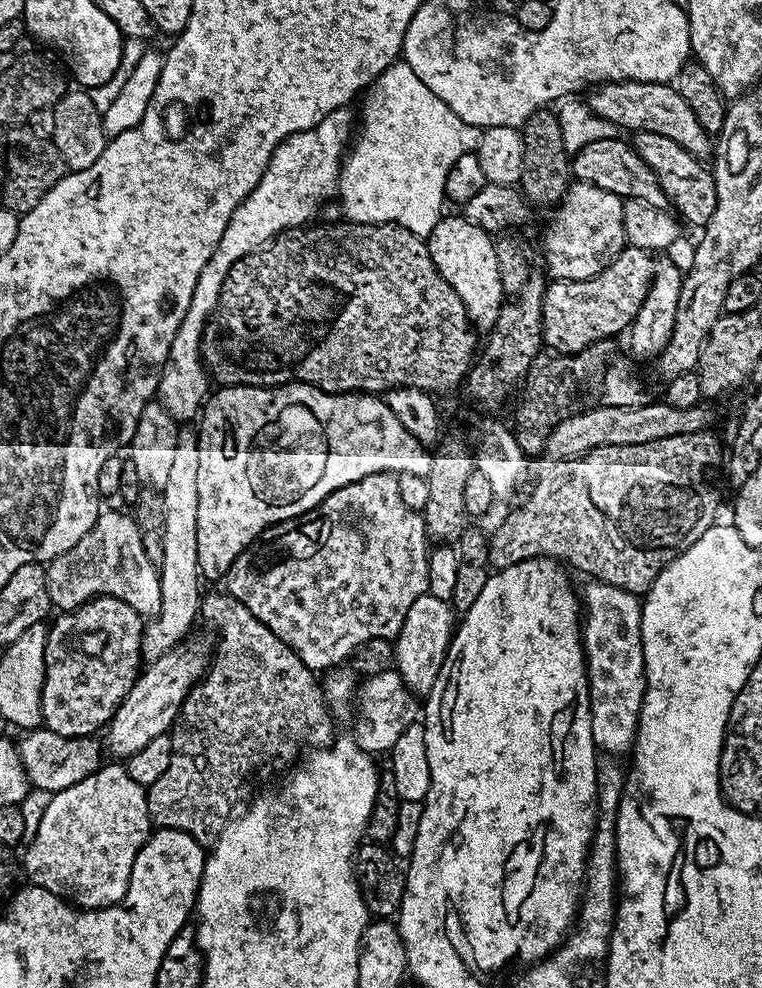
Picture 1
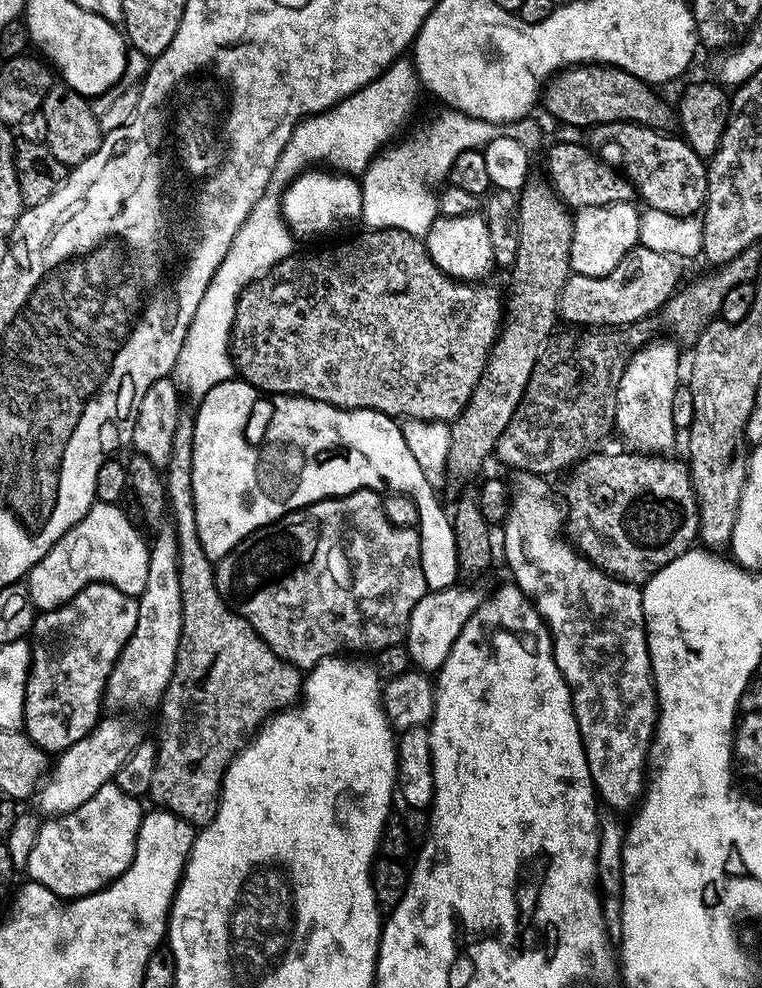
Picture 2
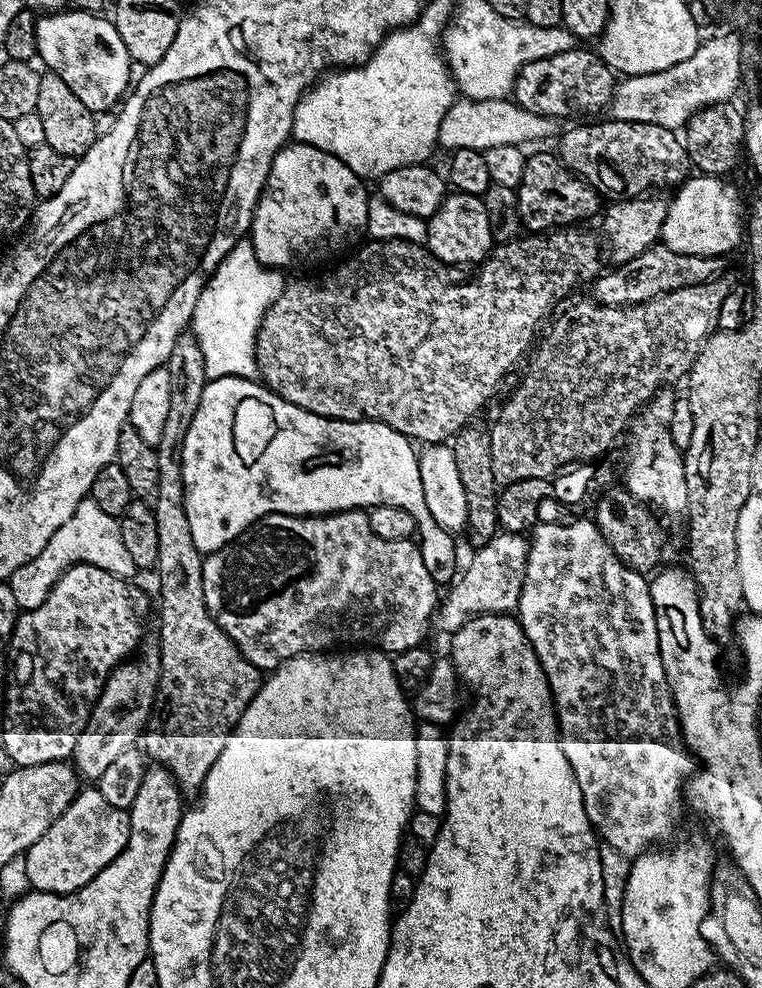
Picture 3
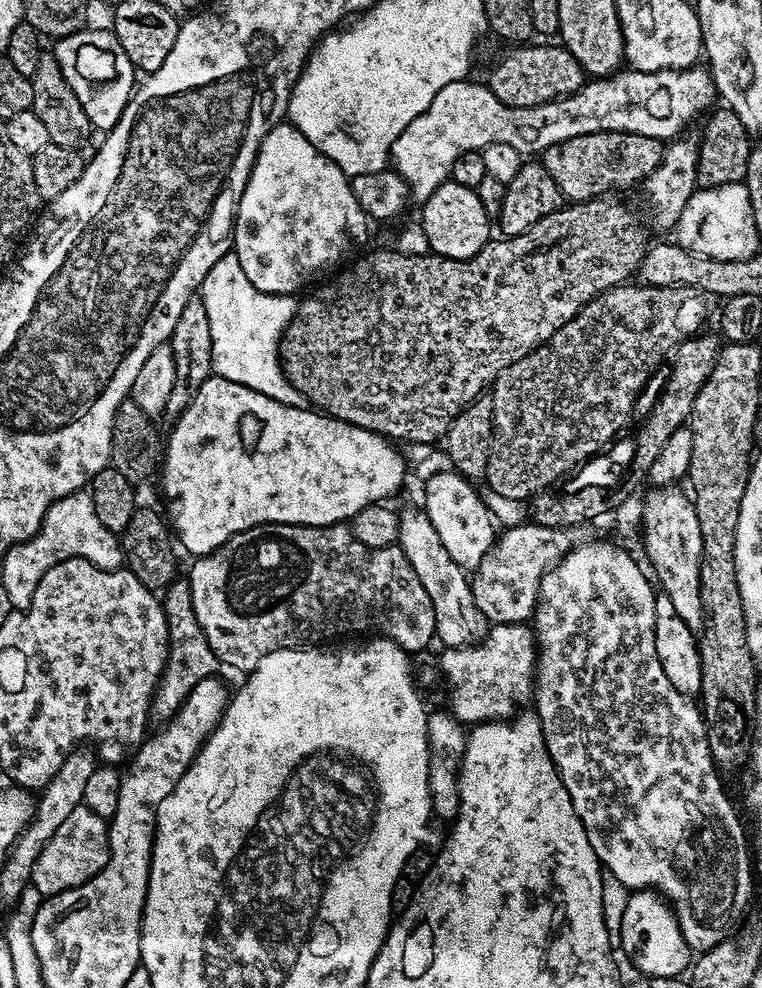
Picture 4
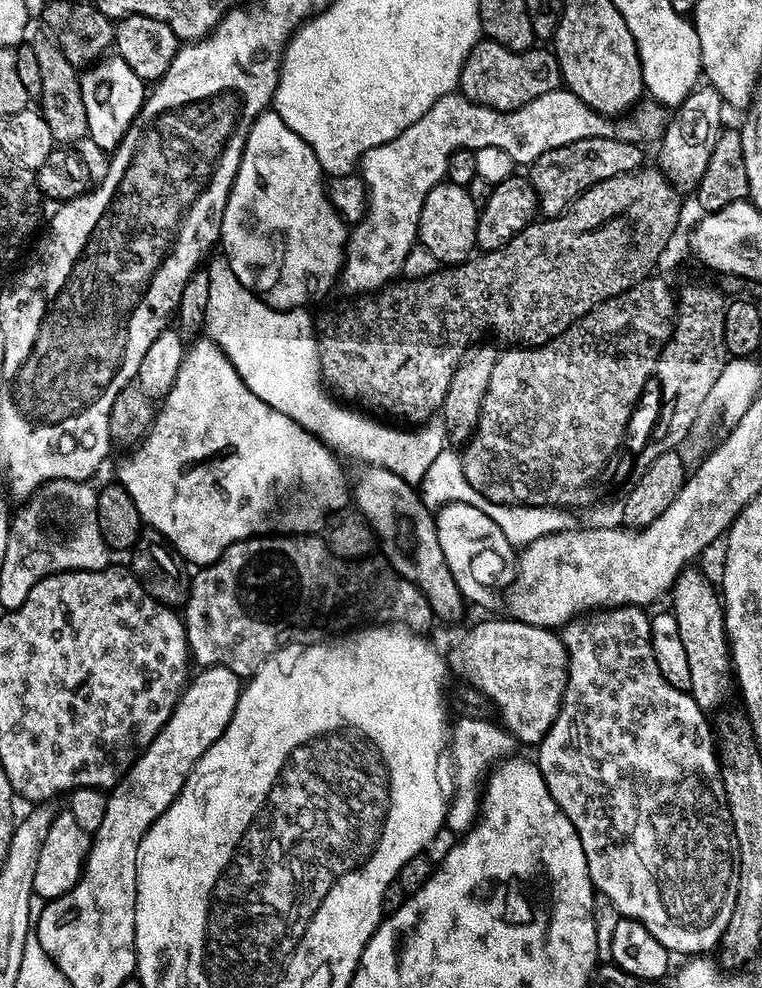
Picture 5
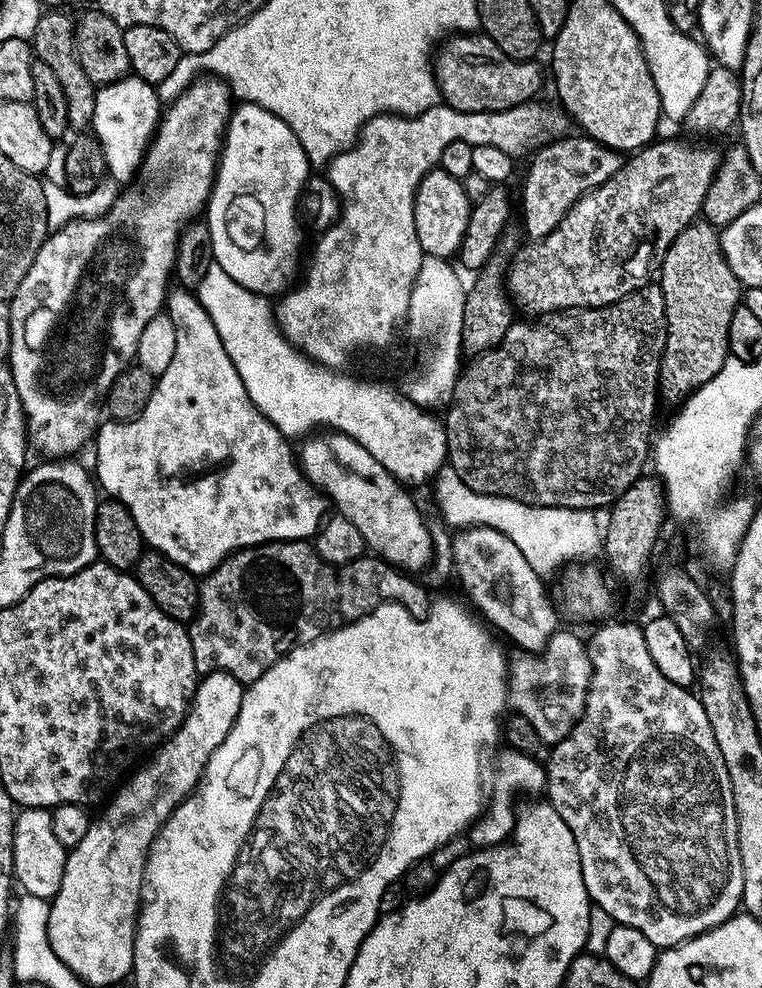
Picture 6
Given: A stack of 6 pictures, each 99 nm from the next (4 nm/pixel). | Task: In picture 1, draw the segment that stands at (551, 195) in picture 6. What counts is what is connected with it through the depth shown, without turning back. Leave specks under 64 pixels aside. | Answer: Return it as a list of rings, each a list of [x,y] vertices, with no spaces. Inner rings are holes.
[[[637,132],[631,137],[630,143],[642,162],[646,162],[650,170],[654,170],[654,178],[658,178],[669,205],[685,225],[688,223],[703,226],[710,222],[710,218],[714,218],[714,210],[718,206],[718,190],[709,165],[703,159],[691,156],[665,135]]]

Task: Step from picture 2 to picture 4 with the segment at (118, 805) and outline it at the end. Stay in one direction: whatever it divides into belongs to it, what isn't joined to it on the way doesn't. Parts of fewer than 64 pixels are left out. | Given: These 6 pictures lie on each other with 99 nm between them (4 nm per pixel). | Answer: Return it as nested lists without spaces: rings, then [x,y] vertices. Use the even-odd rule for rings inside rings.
[[[84,803],[77,806],[70,818],[66,818],[66,822],[54,830],[54,838],[46,842],[42,854],[38,854],[32,871],[31,887],[37,888],[41,897],[47,898],[82,886],[97,876],[108,864],[108,825],[109,821],[105,817],[94,814],[94,810],[87,808]]]

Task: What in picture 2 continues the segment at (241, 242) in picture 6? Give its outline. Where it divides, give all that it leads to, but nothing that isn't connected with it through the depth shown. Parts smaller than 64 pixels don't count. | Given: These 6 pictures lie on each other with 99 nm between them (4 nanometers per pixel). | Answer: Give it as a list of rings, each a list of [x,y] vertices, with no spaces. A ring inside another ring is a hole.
[[[305,170],[283,189],[280,212],[293,237],[328,236],[362,217],[360,180],[335,170]]]

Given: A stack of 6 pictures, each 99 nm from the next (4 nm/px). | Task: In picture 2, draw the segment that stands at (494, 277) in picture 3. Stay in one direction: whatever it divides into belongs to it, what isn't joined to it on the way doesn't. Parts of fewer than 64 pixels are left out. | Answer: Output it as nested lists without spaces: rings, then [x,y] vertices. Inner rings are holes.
[[[377,228],[364,230],[361,236],[356,236],[329,252],[320,252],[317,256],[290,255],[281,260],[269,275],[249,284],[236,304],[230,351],[239,379],[253,384],[264,394],[305,396],[326,402],[330,406],[365,408],[393,418],[451,422],[458,418],[466,402],[470,402],[470,394],[474,394],[474,386],[478,386],[478,378],[482,378],[482,370],[492,352],[492,343],[500,335],[505,315],[502,292],[500,296],[499,290],[491,288],[488,282],[457,282],[440,271],[440,267],[430,258],[421,237],[411,236],[397,228]]]

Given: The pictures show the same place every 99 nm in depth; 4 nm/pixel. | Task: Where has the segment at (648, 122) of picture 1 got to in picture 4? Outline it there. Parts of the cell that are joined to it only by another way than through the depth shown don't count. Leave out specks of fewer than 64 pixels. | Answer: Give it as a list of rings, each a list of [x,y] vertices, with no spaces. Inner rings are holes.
[[[560,44],[520,46],[508,53],[492,70],[486,83],[495,97],[511,108],[533,108],[576,93],[586,82],[581,64]]]

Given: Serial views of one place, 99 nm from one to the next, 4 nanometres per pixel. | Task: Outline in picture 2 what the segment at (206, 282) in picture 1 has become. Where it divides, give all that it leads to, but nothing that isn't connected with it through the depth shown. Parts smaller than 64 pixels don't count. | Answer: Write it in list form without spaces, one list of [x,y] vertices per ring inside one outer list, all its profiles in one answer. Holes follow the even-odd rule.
[[[407,59],[397,60],[378,79],[345,100],[339,100],[333,108],[317,116],[304,117],[293,128],[274,166],[273,181],[286,186],[309,166],[327,166],[341,174],[359,177],[368,169],[369,162],[393,143],[392,136],[401,135],[399,132],[416,108],[419,92],[422,85],[415,67]],[[264,202],[256,204],[238,234],[234,234],[226,258],[222,258],[214,278],[210,278],[210,286],[206,286],[206,294],[202,294],[202,302],[198,302],[198,310],[194,310],[182,350],[172,368],[175,383],[195,398],[203,398],[214,386],[237,375],[230,351],[236,304],[249,284],[269,275],[281,260],[293,255],[294,237],[288,231],[288,225],[280,218],[268,220],[266,205]]]

